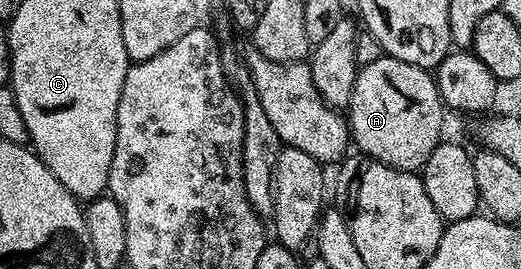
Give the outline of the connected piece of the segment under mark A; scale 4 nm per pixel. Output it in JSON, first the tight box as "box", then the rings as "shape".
{"box":[347,55,447,171],"shape":[[[388,55],[358,68],[347,106],[347,120],[352,144],[358,145],[368,160],[396,169],[420,171],[427,159],[431,159],[431,151],[443,140],[441,124],[445,116],[447,110],[430,70]]]}

